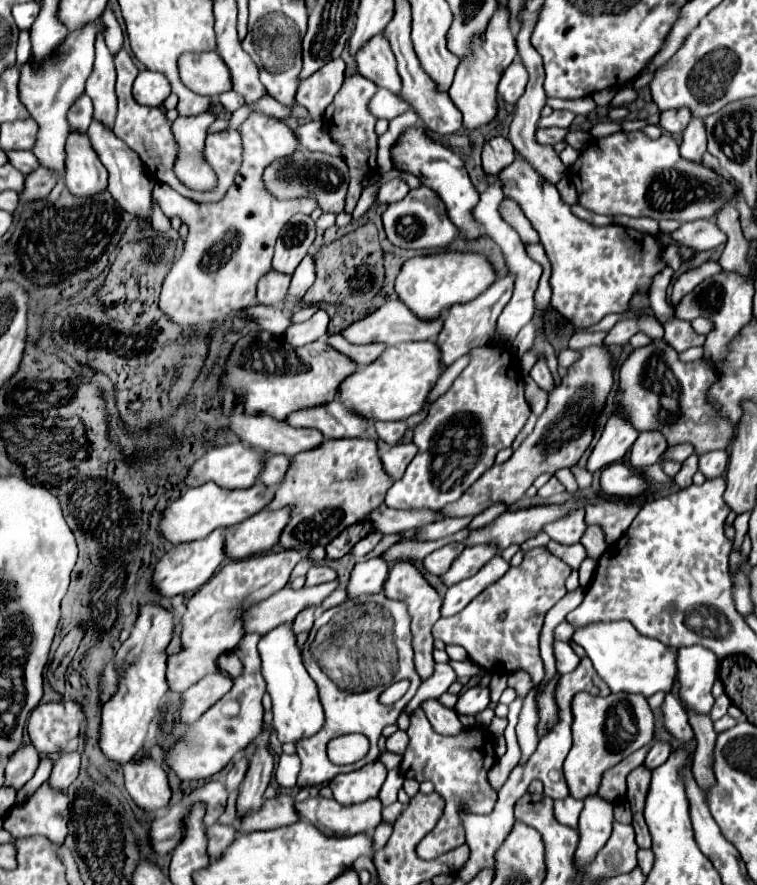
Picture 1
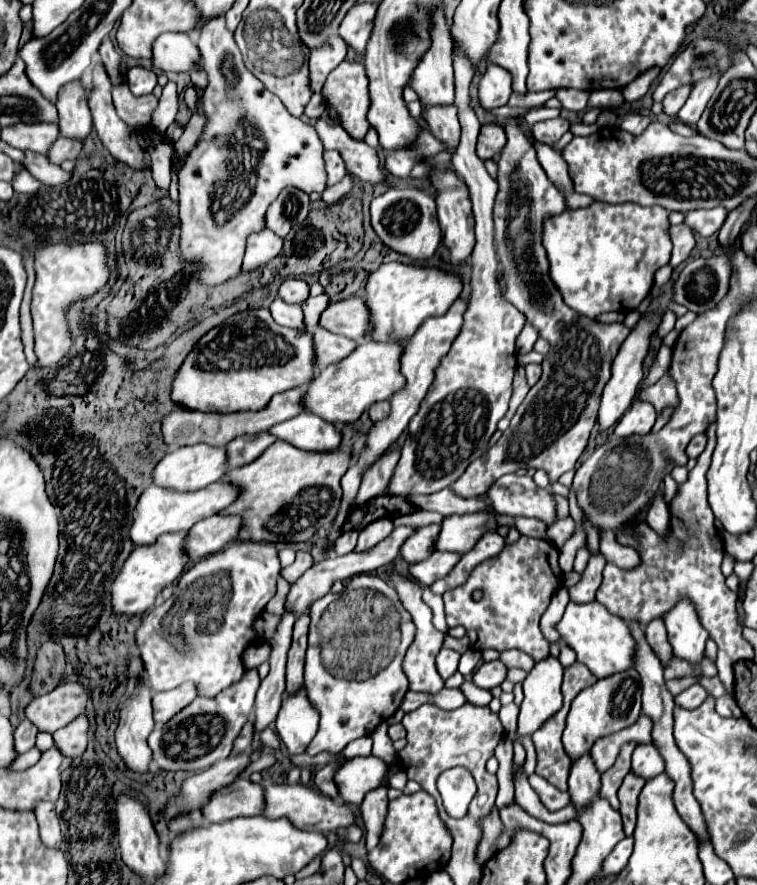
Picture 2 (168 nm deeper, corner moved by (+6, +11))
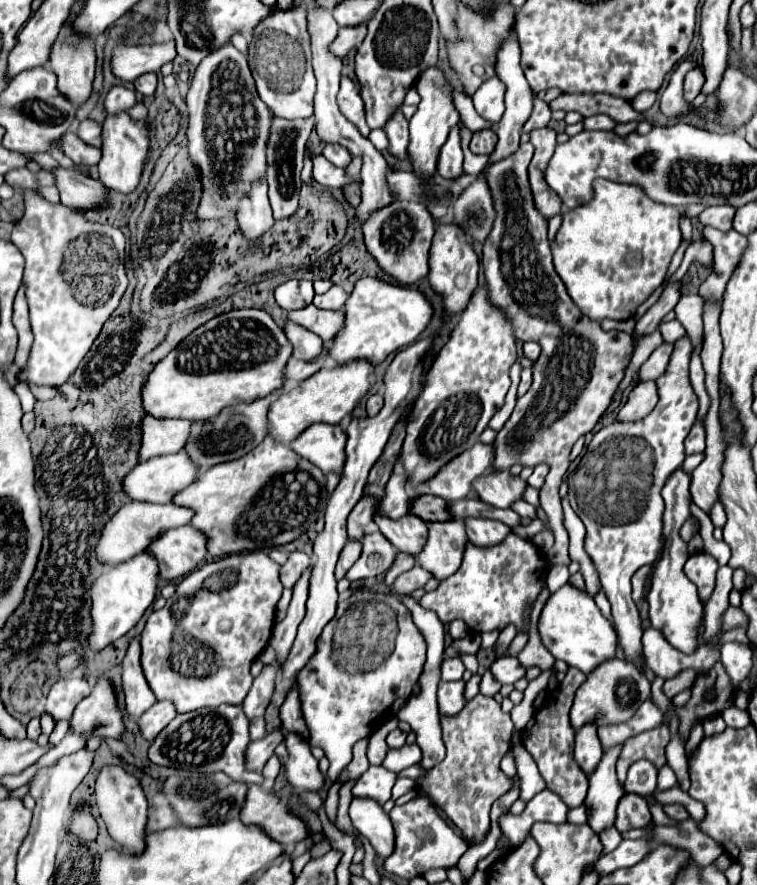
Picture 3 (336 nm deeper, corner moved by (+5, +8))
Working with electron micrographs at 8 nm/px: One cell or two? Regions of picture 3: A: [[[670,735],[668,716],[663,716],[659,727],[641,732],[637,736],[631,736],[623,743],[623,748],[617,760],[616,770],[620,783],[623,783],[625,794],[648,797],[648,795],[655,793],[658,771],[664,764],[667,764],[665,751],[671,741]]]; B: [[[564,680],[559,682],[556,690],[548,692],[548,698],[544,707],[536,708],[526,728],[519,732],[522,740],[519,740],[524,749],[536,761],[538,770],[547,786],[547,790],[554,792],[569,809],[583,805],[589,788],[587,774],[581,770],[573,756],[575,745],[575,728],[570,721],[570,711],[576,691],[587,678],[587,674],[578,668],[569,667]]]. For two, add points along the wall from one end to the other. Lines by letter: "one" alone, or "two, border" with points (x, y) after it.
A: two, border (658, 769), (647, 759), (638, 759), (629, 767), (625, 780), (622, 782)
B: one

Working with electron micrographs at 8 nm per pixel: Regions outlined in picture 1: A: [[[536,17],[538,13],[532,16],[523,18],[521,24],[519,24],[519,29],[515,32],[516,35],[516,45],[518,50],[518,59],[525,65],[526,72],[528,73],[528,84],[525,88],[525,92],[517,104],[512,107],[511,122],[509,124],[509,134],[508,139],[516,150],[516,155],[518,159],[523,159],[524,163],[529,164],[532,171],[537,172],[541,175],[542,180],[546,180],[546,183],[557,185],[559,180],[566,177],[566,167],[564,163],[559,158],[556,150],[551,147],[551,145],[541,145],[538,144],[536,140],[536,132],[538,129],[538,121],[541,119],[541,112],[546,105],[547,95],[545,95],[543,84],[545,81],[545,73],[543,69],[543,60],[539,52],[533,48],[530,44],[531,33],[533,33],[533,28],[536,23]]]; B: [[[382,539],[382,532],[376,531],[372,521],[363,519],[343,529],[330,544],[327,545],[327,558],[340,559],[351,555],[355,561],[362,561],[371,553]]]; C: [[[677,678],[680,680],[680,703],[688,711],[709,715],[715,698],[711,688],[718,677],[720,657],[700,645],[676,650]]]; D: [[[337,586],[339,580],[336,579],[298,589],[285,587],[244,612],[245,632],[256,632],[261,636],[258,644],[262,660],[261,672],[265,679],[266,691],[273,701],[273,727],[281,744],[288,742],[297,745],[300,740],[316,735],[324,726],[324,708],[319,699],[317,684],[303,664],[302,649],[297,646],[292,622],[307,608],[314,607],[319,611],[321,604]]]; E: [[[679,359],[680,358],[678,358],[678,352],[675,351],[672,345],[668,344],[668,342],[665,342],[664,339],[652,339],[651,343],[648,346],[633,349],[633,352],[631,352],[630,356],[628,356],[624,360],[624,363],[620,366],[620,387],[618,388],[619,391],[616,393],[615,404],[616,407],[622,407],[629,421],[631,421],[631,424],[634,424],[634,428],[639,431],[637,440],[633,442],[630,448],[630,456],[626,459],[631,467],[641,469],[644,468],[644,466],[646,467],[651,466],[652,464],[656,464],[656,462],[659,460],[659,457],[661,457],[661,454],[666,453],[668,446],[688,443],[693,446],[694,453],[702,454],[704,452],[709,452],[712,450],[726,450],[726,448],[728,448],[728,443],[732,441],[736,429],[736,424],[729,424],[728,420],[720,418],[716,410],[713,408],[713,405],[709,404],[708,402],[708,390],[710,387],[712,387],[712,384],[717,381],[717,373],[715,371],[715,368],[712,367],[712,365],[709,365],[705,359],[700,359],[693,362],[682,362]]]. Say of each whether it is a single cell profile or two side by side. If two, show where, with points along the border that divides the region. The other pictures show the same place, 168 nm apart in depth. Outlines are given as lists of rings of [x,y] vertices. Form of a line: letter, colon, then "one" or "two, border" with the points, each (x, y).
A: one
B: two, border (376, 531), (365, 535), (357, 541), (352, 546), (350, 553)
C: one
D: two, border (291, 623), (282, 623), (267, 631), (261, 637)
E: two, border (639, 432), (655, 428), (666, 439), (668, 445)

